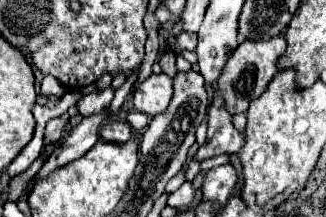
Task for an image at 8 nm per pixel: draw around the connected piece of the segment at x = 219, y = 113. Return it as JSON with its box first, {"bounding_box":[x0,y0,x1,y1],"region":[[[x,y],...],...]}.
{"bounding_box":[194,98,242,162],"region":[[[214,98],[208,108],[208,132],[206,142],[194,156],[196,162],[218,156],[218,154],[236,154],[242,148],[242,134],[232,126],[232,116],[226,114],[222,98]]]}

